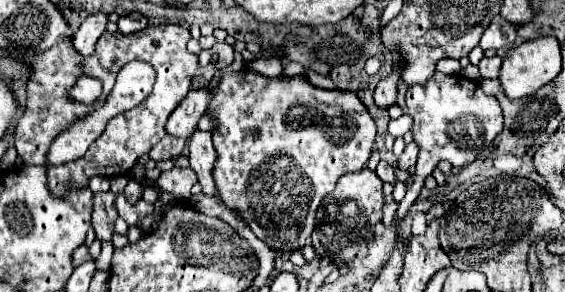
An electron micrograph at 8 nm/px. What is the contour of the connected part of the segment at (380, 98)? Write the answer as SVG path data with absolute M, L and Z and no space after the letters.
M399 54L399 62L393 66L391 74L387 78L381 78L375 88L375 104L381 108L387 108L397 102L397 82L403 74L403 56Z

